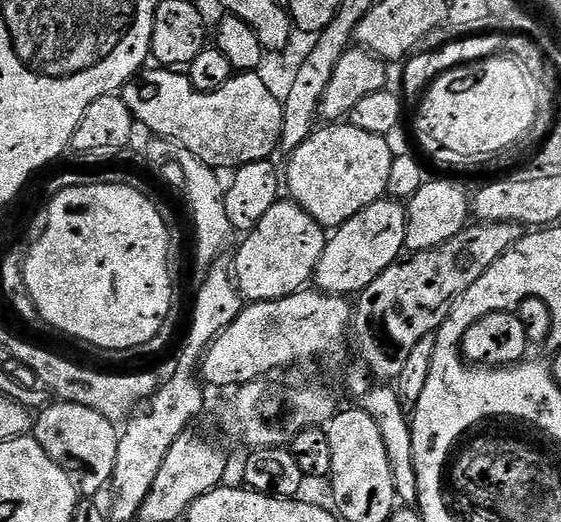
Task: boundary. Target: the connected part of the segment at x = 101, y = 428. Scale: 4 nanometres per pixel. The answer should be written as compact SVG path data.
M61 401L47 403L37 412L32 423L32 438L48 457L52 457L52 461L76 477L81 494L86 497L97 496L97 491L101 487L103 490L114 476L119 434L115 420L104 417L96 409Z

